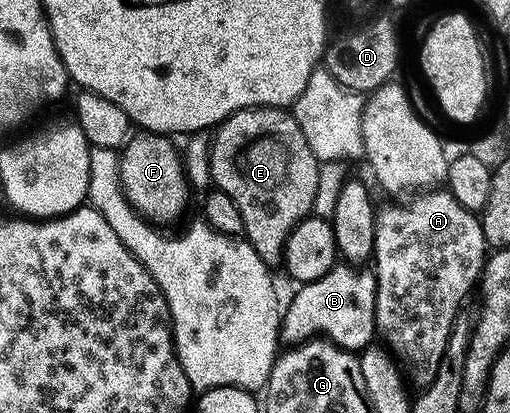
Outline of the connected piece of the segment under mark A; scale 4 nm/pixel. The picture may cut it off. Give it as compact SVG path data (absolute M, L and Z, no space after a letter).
M427 190L411 199L415 198L416 200L411 200L408 204L391 202L395 204L387 204L384 208L382 205L378 209L375 218L375 254L373 257L373 271L375 273L375 331L378 339L386 345L391 355L401 365L406 379L412 385L415 383L416 389L422 390L429 386L429 382L433 382L433 378L437 378L437 366L441 366L441 358L445 354L445 346L449 342L451 327L457 318L457 314L466 305L463 303L466 302L467 295L471 292L471 287L474 284L476 287L480 283L483 275L483 265L489 255L489 249L485 242L485 234L483 233L480 217L476 213L465 210L461 206L461 202L457 202L457 198L451 192L446 190Z

